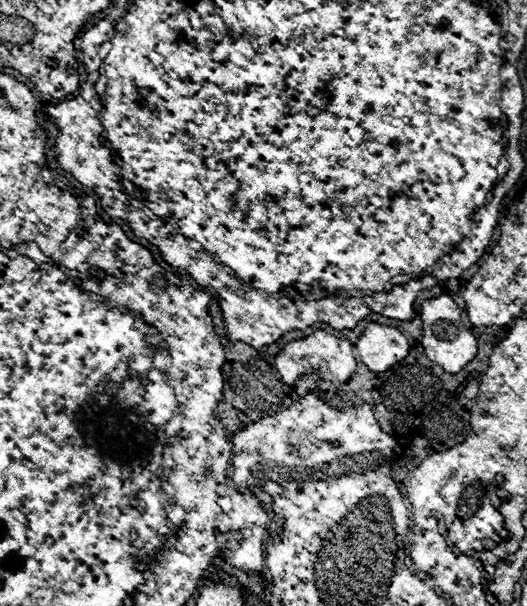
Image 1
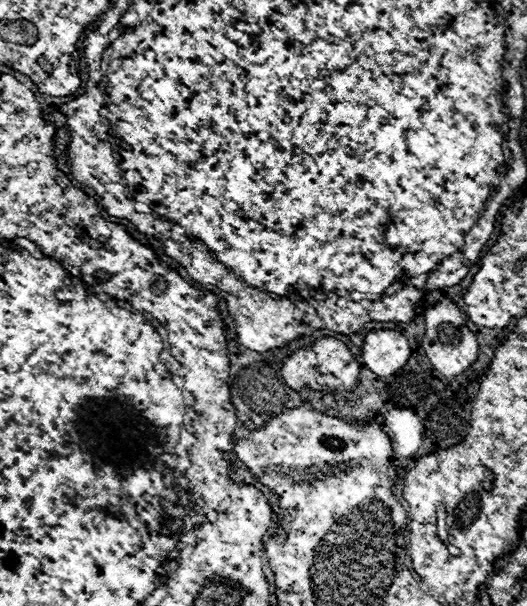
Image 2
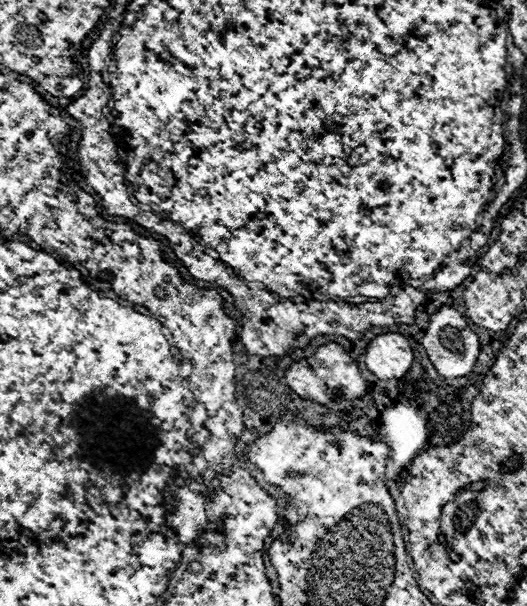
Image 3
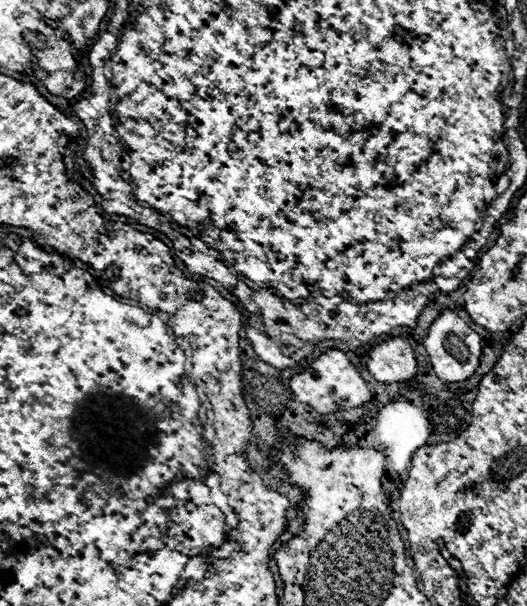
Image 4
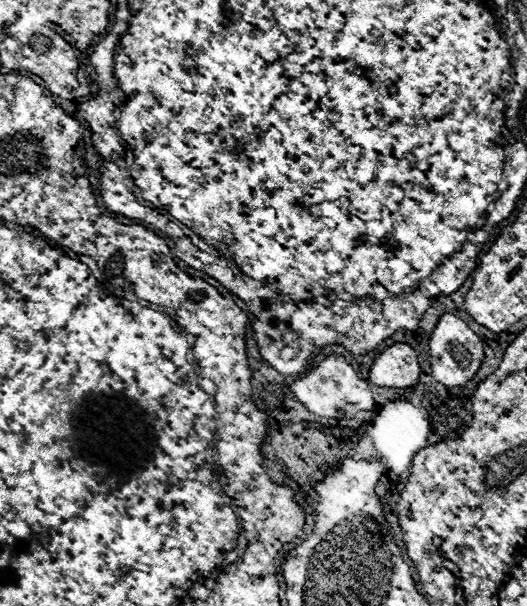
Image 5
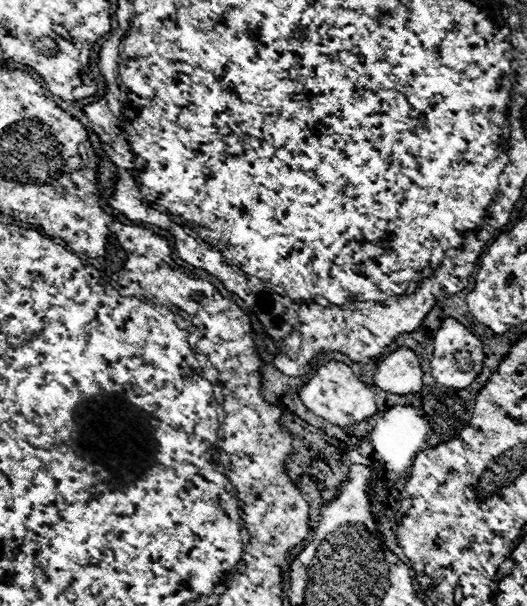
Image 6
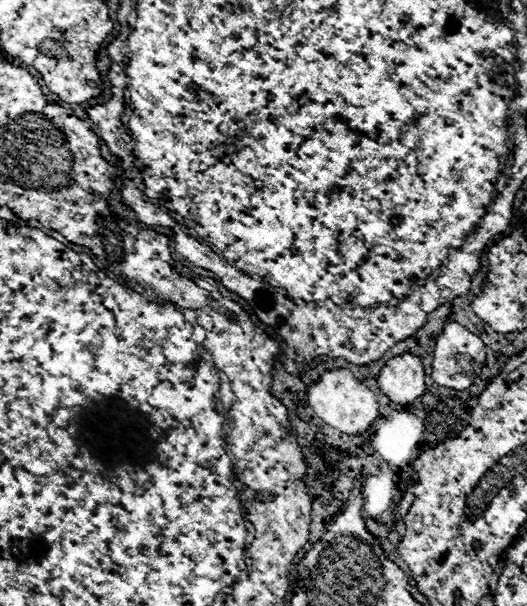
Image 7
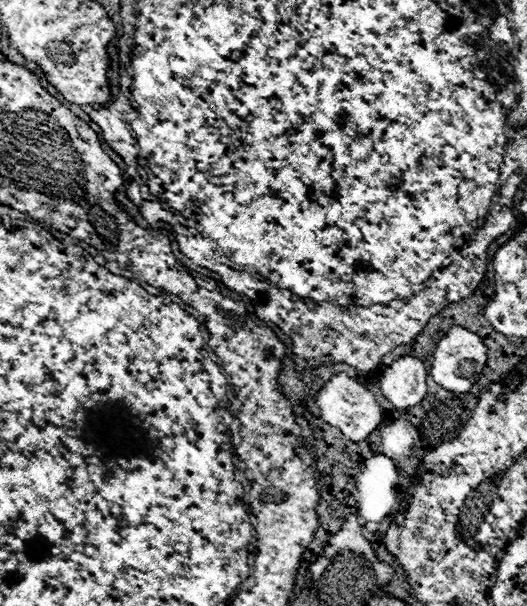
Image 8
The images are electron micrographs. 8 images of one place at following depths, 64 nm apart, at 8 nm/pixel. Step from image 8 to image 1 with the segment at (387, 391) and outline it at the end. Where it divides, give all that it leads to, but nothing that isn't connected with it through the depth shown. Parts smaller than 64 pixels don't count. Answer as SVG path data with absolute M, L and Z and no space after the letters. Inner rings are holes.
M372 322L354 344L358 358L372 370L384 372L408 356L408 340L392 326Z

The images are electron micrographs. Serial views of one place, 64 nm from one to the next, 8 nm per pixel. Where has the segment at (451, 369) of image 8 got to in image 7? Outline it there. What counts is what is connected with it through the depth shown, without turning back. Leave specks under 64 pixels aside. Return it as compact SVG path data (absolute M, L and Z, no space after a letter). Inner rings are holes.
M446 322L442 334L436 338L434 346L434 358L432 358L432 378L436 384L454 388L454 390L466 390L470 384L478 378L482 366L486 362L486 352L484 352L484 342L468 332L464 326L458 322Z

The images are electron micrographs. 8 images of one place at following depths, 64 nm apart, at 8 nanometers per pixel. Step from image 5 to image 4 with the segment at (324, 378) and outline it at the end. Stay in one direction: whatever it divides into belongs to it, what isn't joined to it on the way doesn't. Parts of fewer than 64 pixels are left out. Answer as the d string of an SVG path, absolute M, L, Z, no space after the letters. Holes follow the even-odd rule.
M328 348L326 352L322 352L310 366L306 366L302 372L294 374L288 384L290 384L292 392L296 394L296 398L300 402L312 406L320 414L336 412L340 406L344 410L350 410L350 408L356 408L356 406L364 406L372 398L364 378L358 374L356 366L338 348Z

